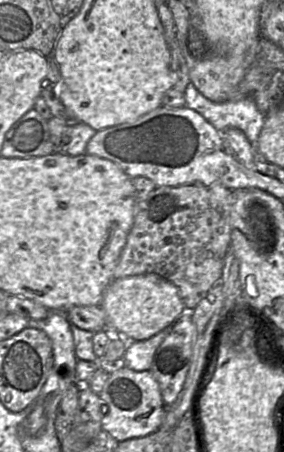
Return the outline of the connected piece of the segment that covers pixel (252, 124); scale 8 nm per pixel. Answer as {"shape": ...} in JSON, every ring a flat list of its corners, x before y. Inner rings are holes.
{"shape":[[190,82,185,89,188,108,201,114,218,131,238,128,244,132,253,148,263,127,265,115,250,98,238,98,216,103,204,97]]}

